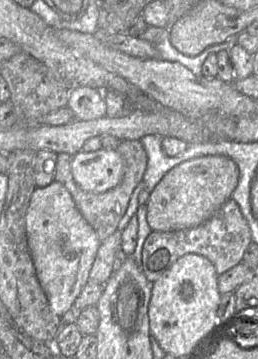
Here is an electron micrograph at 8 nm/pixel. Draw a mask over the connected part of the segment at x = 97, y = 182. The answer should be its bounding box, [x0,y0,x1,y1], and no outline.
[71,148,124,193]

